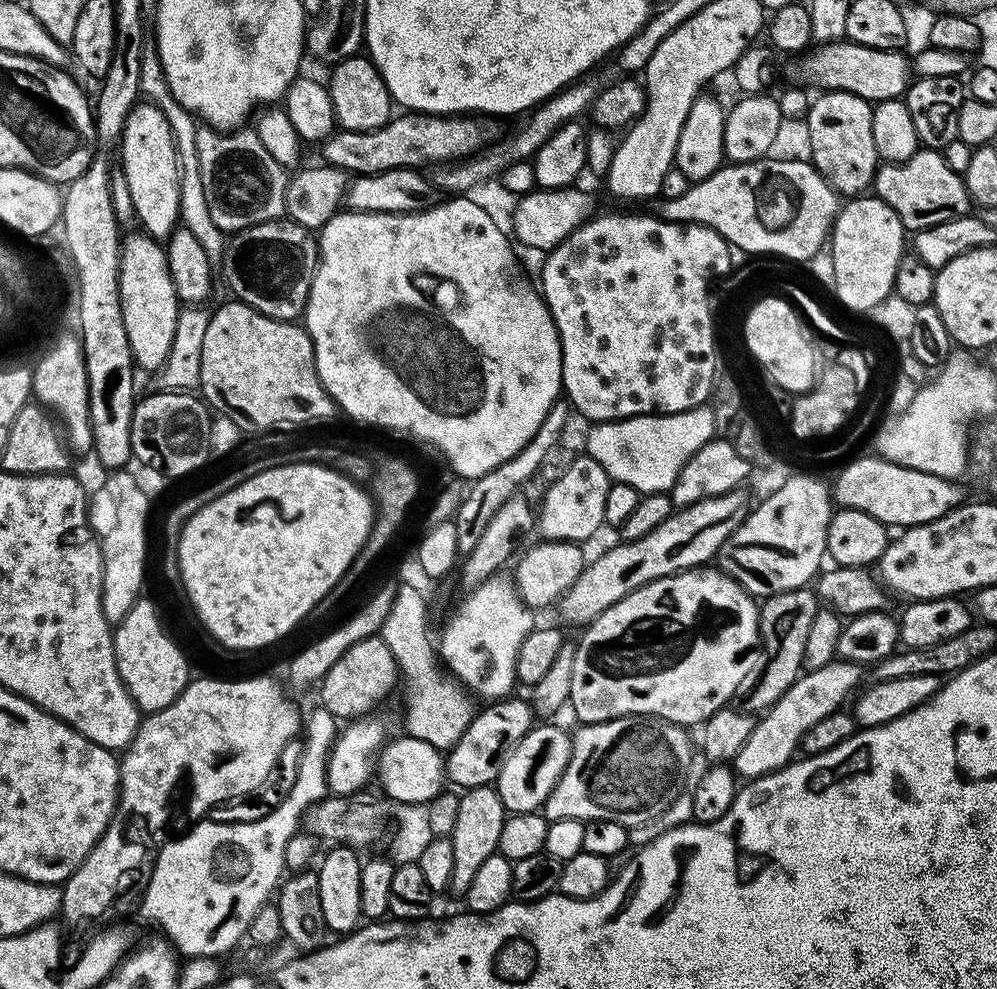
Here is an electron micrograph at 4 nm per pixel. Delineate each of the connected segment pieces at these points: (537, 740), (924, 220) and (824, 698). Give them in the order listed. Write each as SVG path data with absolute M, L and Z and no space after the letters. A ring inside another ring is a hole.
M556 722L537 723L508 753L506 762L494 782L505 813L535 812L543 809L548 796L562 778L572 753L572 737L552 723Z
M917 149L906 163L879 165L873 191L900 215L905 231L933 228L958 216L967 216L972 208L968 191L959 171L954 172L937 149Z
M833 658L820 669L805 671L799 680L795 680L786 689L782 698L778 698L778 702L761 715L764 717L753 723L746 742L736 751L735 775L740 778L741 776L744 776L743 778L767 776L769 772L776 772L793 763L804 732L810 730L818 722L822 722L822 718L833 716L843 705L840 703L852 691L853 693L857 691L856 683L860 680L860 672L862 672L861 665L839 658Z

